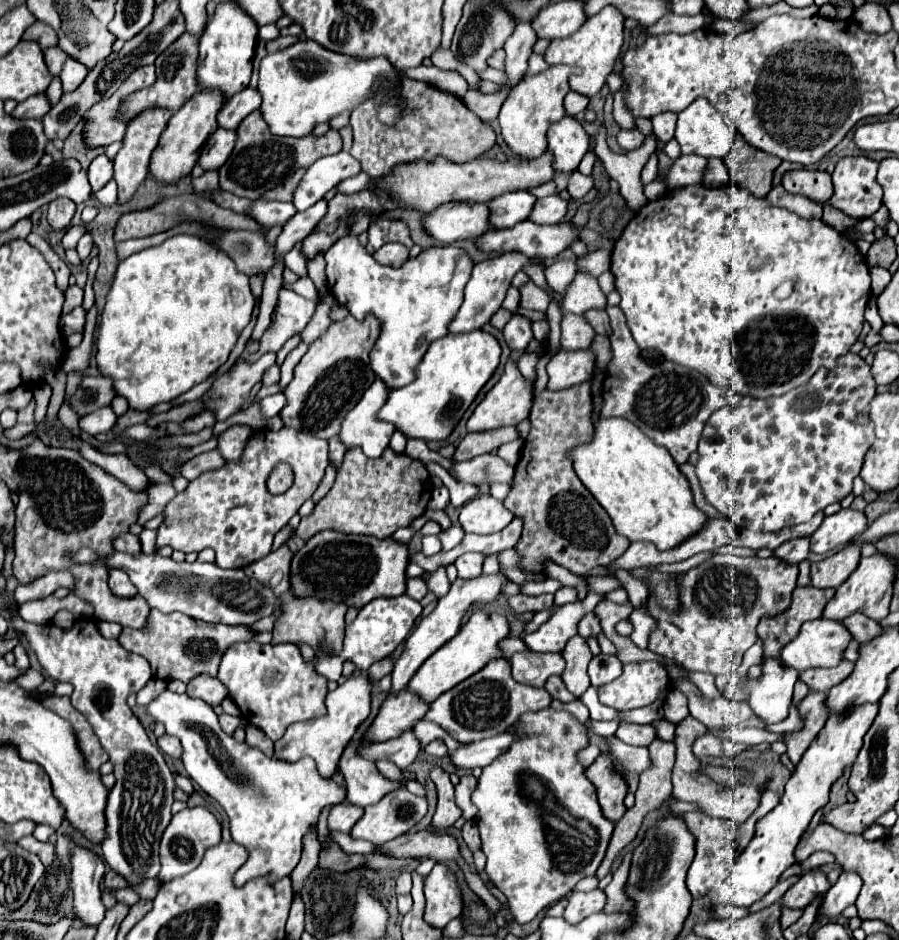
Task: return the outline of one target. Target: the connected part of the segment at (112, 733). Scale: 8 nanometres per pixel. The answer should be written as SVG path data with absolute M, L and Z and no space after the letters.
M10 606L10 624L26 636L28 644L36 652L36 658L44 672L52 680L74 684L72 706L78 708L90 722L102 748L114 764L116 784L106 802L106 838L102 842L104 862L128 878L130 884L138 884L144 878L156 878L160 872L158 842L166 830L174 802L174 778L172 772L154 746L142 726L126 704L130 694L142 690L152 678L146 658L122 648L118 640L106 640L94 618L80 618L72 628L60 628L54 622L32 624L26 622L14 606Z

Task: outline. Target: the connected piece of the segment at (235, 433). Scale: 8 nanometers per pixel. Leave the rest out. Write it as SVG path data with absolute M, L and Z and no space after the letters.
M232 426L226 432L218 436L218 446L216 450L230 462L238 462L242 458L242 452L246 448L246 442L252 436L250 426Z

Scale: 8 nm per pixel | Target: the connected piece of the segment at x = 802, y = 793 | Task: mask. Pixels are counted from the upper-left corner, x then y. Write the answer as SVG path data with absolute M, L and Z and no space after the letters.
M870 704L862 706L862 710L854 710L854 714L842 714L842 718L826 720L826 726L820 730L810 748L804 752L802 760L796 764L796 770L786 784L786 792L780 804L770 814L758 820L754 840L744 850L744 854L740 854L738 862L730 868L728 880L718 882L710 890L710 896L712 900L716 900L716 904L752 906L764 894L768 894L772 886L778 882L780 874L796 862L794 850L802 834L806 832L812 816L828 804L828 794L832 784L842 776L846 766L854 764L862 748L864 734L870 730L876 714L878 714L878 704Z

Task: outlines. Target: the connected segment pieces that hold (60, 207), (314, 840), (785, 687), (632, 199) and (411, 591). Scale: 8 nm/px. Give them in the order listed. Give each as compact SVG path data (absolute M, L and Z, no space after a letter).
M56 198L48 204L48 222L52 228L62 230L70 224L72 216L76 212L76 204L70 202L70 198Z
M312 828L304 838L302 858L300 858L298 866L294 868L294 872L290 874L290 878L294 880L294 892L300 892L302 882L306 880L310 870L314 870L314 866L318 864L318 852L320 852L320 840L318 840L318 832Z
M764 658L762 676L760 678L750 678L750 676L742 678L742 690L746 692L746 696L748 696L746 700L754 708L756 716L762 718L766 724L774 724L774 722L782 722L788 716L796 680L798 680L798 672L794 668L784 666L778 658Z
M600 124L596 130L594 150L600 156L600 160L604 162L608 174L618 182L620 194L626 198L626 202L632 210L640 210L642 204L648 202L648 198L642 192L644 186L640 182L640 172L642 172L642 166L646 164L646 160L654 148L656 148L656 136L651 134L644 140L644 146L640 146L634 151L621 154L610 152L606 146L604 124Z
M408 578L406 582L406 596L414 598L414 600L422 600L426 596L428 588L426 588L426 582L422 578Z

